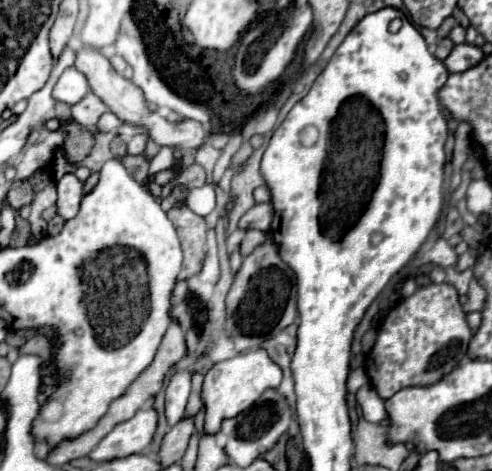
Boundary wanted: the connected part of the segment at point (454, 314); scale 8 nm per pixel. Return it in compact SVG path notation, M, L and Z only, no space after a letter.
M428 284L418 288L412 296L402 298L382 320L376 336L376 344L366 358L366 372L372 380L376 392L386 400L388 396L396 394L400 388L406 386L420 386L420 384L434 384L444 374L448 374L468 350L468 342L472 338L472 330L466 324L466 314L458 300L458 292L452 284Z

